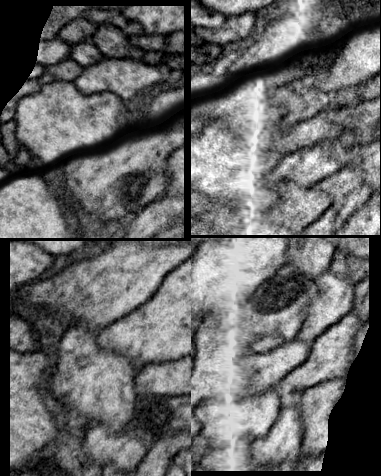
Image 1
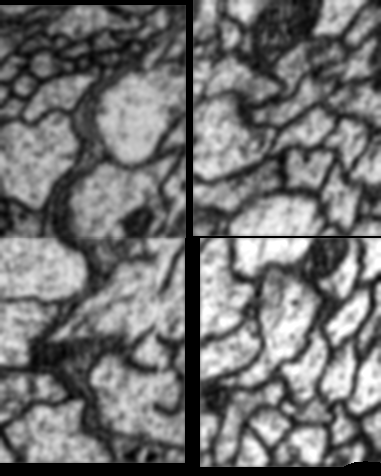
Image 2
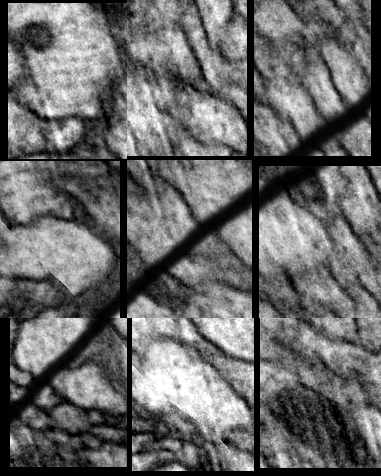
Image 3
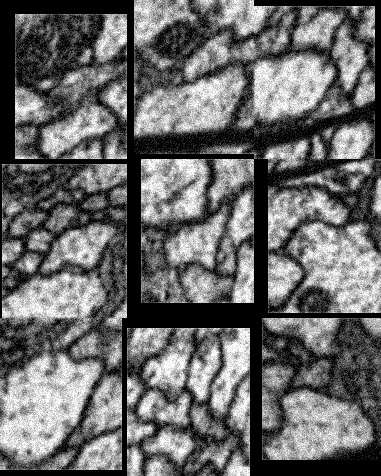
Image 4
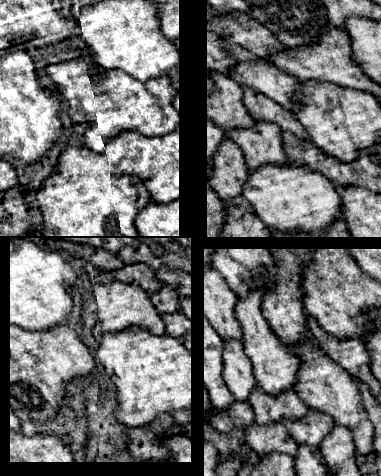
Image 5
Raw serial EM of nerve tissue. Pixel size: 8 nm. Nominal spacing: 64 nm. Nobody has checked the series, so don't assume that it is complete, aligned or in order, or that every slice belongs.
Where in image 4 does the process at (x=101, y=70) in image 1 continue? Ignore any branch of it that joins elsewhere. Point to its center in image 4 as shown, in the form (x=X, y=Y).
(x=85, y=246)

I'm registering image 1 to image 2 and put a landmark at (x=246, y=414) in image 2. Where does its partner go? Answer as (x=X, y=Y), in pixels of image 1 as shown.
(x=180, y=442)

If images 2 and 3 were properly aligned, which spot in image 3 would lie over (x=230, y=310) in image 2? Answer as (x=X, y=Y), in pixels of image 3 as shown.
(x=228, y=168)

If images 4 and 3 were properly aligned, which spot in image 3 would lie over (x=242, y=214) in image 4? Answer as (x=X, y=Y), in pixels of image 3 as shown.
(x=221, y=83)

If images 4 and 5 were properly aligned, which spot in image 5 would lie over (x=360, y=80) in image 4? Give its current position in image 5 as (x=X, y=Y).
(x=223, y=207)

